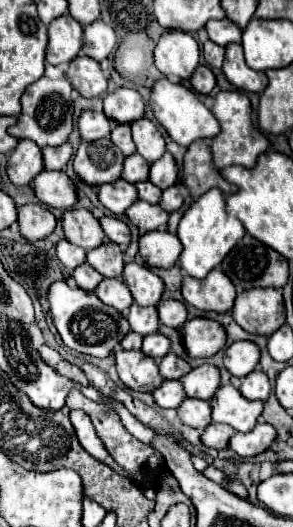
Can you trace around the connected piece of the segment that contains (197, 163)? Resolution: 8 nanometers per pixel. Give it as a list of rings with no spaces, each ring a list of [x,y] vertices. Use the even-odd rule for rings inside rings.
[[[200,140],[190,144],[188,152],[184,154],[184,166],[182,166],[182,184],[190,192],[190,196],[196,200],[210,188],[220,188],[224,194],[232,192],[232,184],[224,182],[220,172],[212,168],[212,156],[210,148],[202,144]]]

